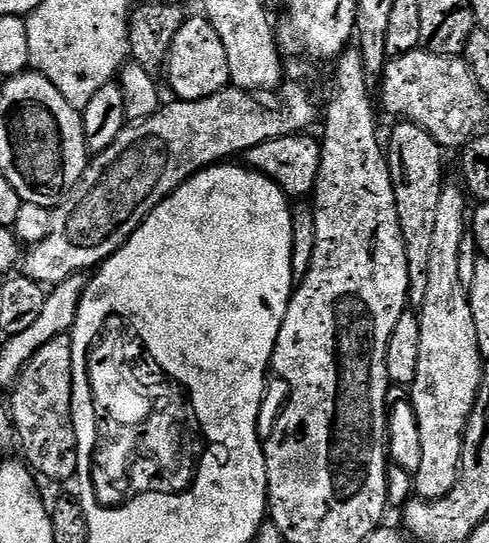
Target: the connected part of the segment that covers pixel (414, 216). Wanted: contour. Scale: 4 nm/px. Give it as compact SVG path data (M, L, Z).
M404 120L396 123L393 135L387 138L387 161L393 181L397 215L401 235L407 252L409 269L409 302L420 304L427 292L428 260L431 257L432 233L435 232L436 213L445 178L445 162L441 159L443 148L421 126Z

